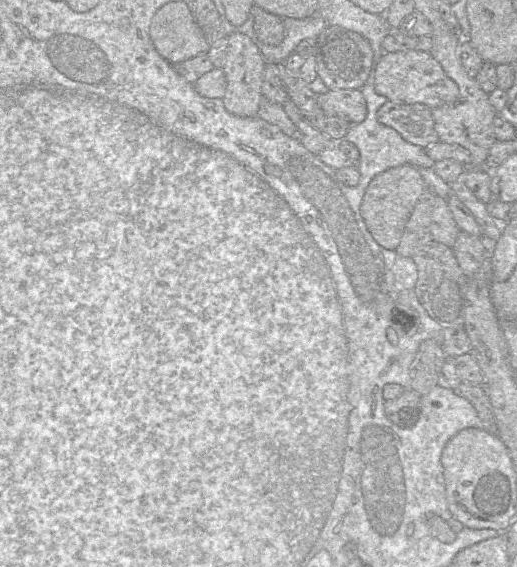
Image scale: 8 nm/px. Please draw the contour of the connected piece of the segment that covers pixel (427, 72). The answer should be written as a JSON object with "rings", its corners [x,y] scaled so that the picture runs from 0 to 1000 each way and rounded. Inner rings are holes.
{"rings":[[[803,88],[743,93],[727,118],[723,157],[750,178],[772,183],[810,182],[834,192],[876,183],[888,169],[884,148],[863,132],[832,92]]]}

